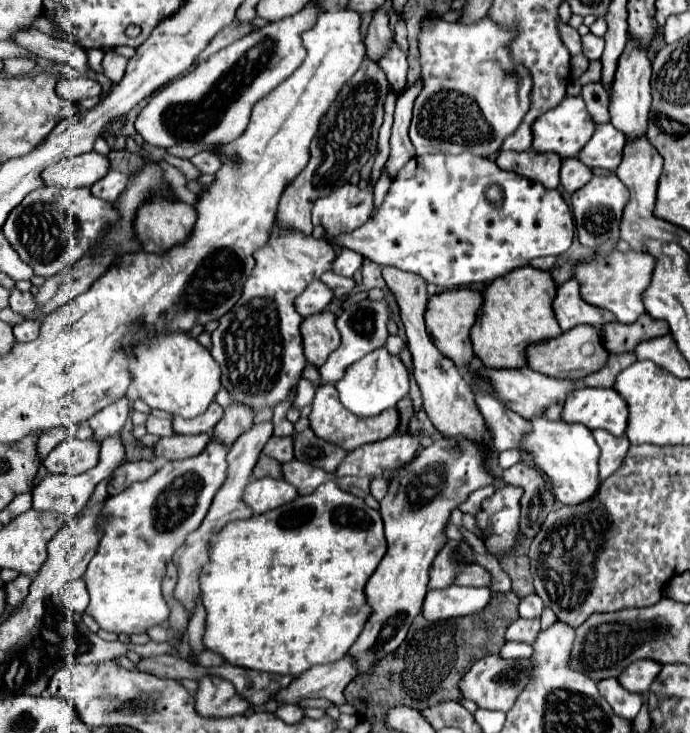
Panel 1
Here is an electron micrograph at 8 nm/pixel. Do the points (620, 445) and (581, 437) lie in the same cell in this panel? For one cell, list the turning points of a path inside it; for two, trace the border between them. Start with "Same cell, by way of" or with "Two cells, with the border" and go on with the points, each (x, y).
Two cells, with the border (592, 432), (593, 437), (597, 442), (597, 445), (601, 448), (601, 456), (598, 460), (599, 475), (601, 481)

